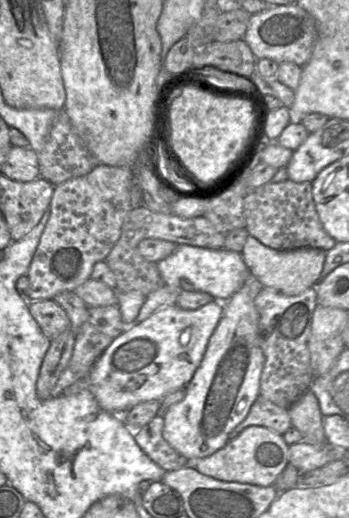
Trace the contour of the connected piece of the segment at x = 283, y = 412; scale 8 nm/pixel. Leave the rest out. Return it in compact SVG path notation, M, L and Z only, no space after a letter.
M259 396L252 405L249 414L234 430L229 434L229 440L235 439L249 426L264 426L279 435L292 427L289 409L282 408Z

